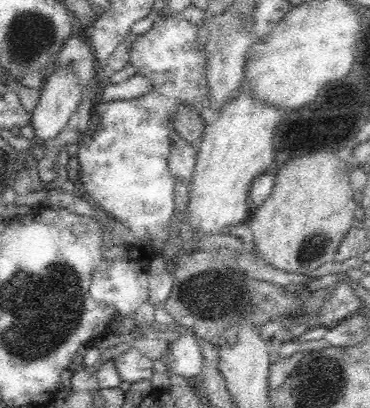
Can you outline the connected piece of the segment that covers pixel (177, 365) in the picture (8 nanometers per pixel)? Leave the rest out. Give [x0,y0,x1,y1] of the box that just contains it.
[166,331,206,381]

